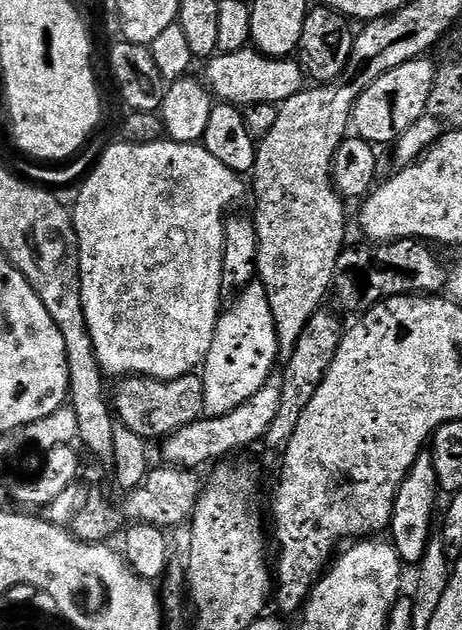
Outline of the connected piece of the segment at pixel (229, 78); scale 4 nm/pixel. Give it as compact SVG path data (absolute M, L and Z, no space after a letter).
M254 47L232 53L219 53L206 62L205 84L220 102L240 107L274 105L293 99L303 92L305 74L302 64L291 57L267 57Z

